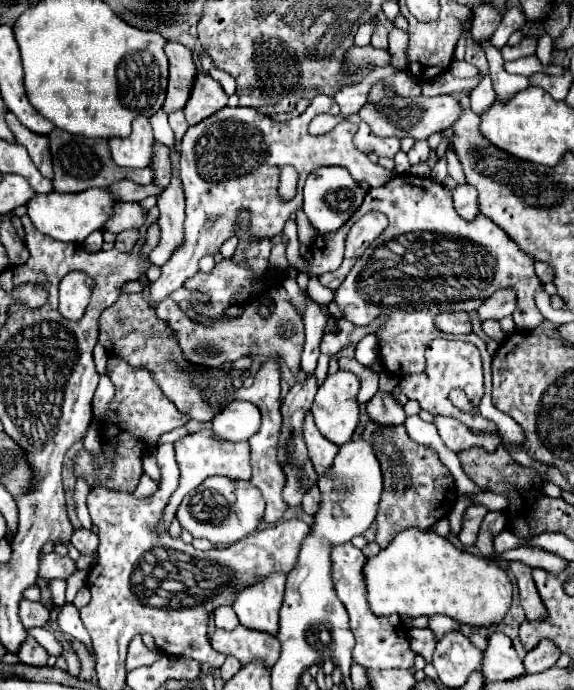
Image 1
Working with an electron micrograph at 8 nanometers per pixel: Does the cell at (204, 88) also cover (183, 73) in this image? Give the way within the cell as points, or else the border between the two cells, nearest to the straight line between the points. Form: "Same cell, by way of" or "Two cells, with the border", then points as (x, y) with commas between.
Two cells, with the border (183, 109), (184, 106), (187, 104), (188, 98), (191, 96), (192, 86), (193, 83), (195, 83), (197, 69)

